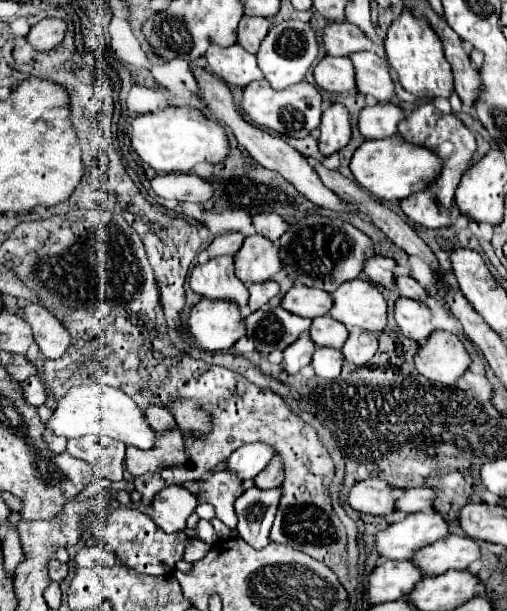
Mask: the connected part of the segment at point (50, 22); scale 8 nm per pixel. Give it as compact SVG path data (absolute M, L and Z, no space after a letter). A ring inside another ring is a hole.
M43 19L31 27L27 41L35 51L49 51L63 41L65 23L61 19Z

